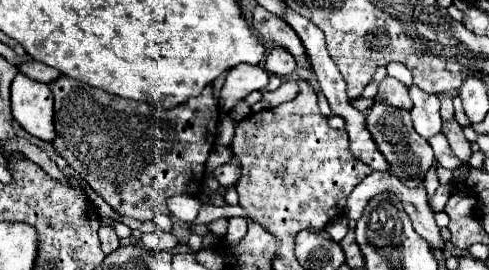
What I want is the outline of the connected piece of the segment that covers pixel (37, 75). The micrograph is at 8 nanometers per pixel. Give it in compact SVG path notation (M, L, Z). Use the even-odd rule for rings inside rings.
M29 60L29 62L19 64L19 72L23 72L25 76L29 76L29 78L33 78L33 80L45 82L45 84L49 84L51 80L55 80L55 78L61 76L55 68L43 64L43 62L35 62L35 60Z

